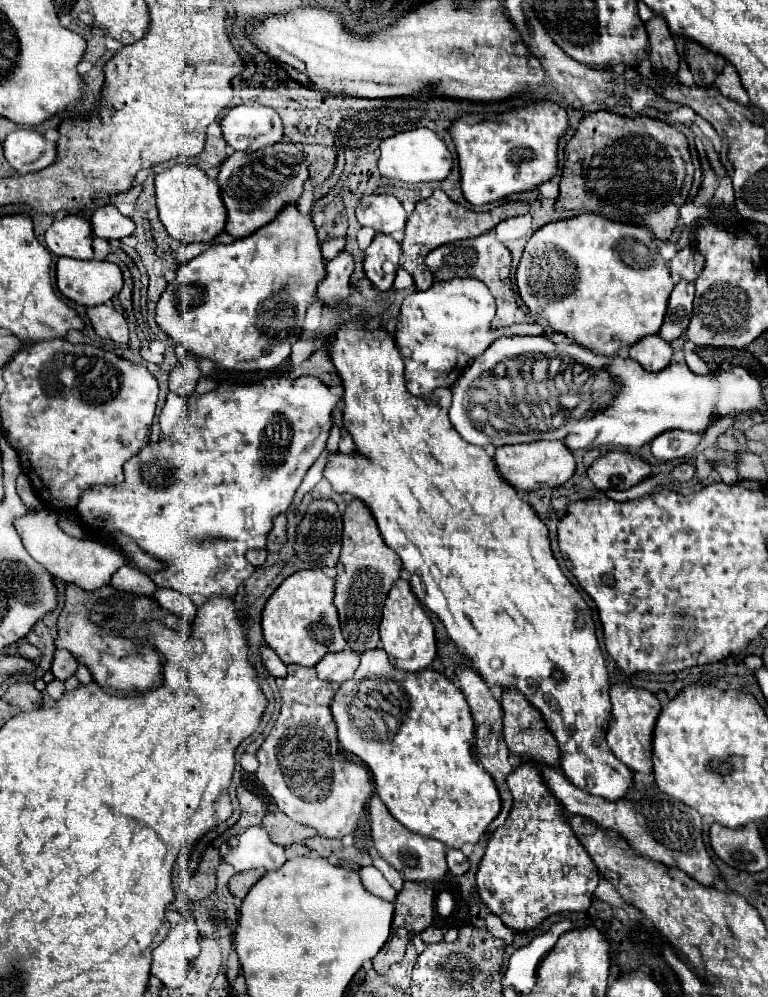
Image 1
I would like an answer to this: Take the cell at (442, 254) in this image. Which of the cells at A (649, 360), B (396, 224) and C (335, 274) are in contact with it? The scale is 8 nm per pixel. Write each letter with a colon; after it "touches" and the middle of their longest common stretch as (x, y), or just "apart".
A: apart
B: apart
C: apart

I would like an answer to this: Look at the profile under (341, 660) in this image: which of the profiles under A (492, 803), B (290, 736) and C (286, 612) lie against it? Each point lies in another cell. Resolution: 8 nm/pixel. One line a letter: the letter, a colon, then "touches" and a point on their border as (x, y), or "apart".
A: touches (355, 671)
B: touches (323, 679)
C: touches (328, 654)

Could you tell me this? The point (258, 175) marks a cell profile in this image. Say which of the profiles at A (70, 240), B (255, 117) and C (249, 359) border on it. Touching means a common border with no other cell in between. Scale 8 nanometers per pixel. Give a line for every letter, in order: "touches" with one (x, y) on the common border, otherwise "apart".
A: apart
B: touches (260, 148)
C: touches (266, 224)

